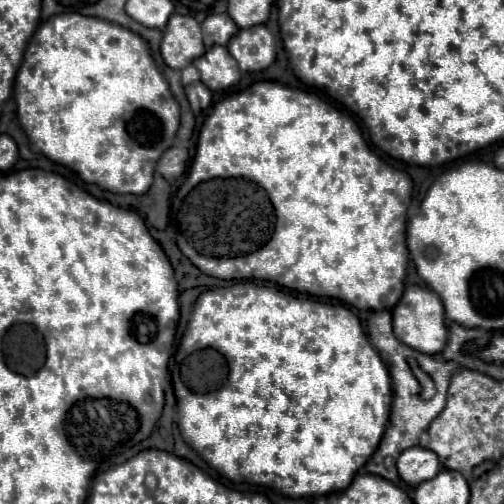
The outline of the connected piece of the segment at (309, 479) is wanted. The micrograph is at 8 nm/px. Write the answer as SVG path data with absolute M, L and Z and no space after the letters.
M241 282L241 284L227 286L227 288L207 290L195 302L195 308L189 320L189 332L185 332L181 340L181 352L185 354L185 358L179 364L179 376L185 388L189 390L187 396L181 396L177 404L181 436L193 450L201 454L201 458L209 466L213 466L217 472L221 472L225 478L233 482L243 482L243 480L261 482L261 480L273 478L277 482L283 482L287 494L293 498L323 496L323 494L337 492L349 486L355 472L367 464L367 460L379 446L379 440L385 432L385 424L389 420L389 410L391 410L389 408L391 378L377 350L369 344L367 336L363 334L359 318L345 306L333 306L329 302L323 304L323 302L309 300L309 298L289 296L277 288L269 288L265 284L255 284L255 282Z

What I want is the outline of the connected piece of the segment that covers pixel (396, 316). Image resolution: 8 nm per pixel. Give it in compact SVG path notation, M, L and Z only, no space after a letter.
M407 286L401 300L393 308L393 332L399 342L423 354L439 354L447 342L445 310L441 306L441 298L437 298L437 294L433 294L433 290L429 288Z

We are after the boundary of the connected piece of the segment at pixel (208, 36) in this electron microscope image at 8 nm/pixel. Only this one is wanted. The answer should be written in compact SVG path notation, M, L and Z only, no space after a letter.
M211 14L201 24L203 28L203 42L205 48L211 48L215 44L227 44L233 34L237 34L237 24L227 14Z

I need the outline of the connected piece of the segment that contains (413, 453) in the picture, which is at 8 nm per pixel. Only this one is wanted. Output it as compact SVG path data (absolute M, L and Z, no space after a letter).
M413 446L399 456L397 470L407 484L417 486L429 478L435 478L437 472L441 470L441 464L435 452L421 446Z

